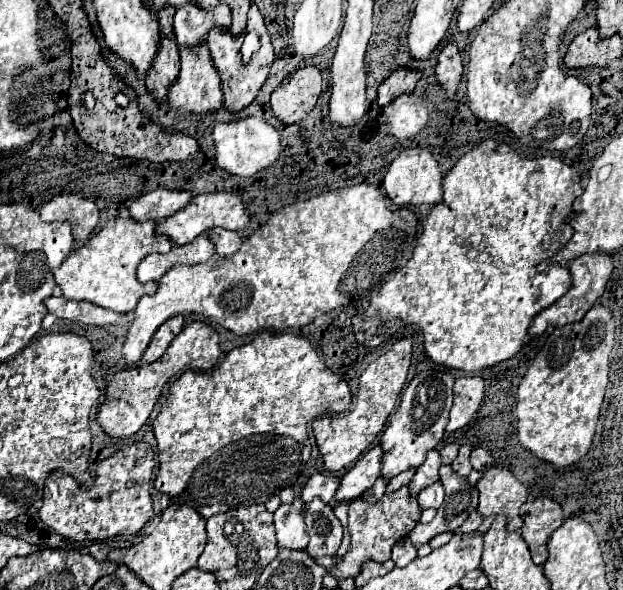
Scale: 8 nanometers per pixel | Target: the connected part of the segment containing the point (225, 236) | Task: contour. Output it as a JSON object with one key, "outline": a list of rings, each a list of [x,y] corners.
{"outline":[[[211,229],[209,233],[209,239],[211,243],[215,245],[215,251],[221,255],[221,257],[227,257],[227,255],[233,255],[239,251],[241,247],[241,237],[237,231],[225,231],[225,229]]]}

